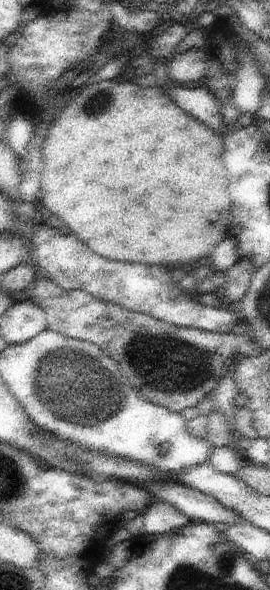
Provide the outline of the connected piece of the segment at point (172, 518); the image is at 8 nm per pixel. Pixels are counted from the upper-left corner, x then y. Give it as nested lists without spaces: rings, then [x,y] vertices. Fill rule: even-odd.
[[[155,499],[144,513],[145,533],[164,534],[182,529],[191,519],[178,511],[174,505]]]

